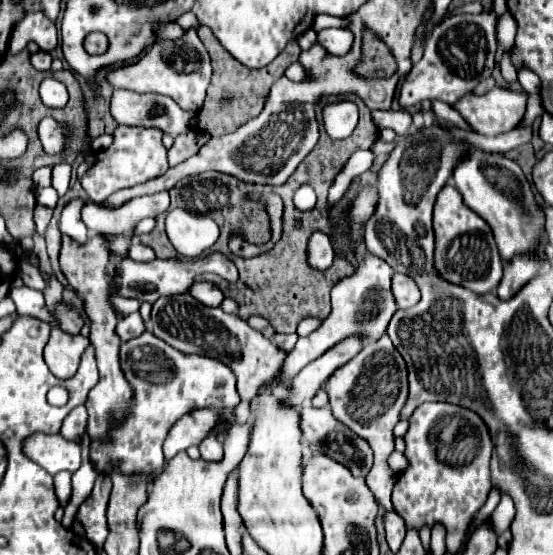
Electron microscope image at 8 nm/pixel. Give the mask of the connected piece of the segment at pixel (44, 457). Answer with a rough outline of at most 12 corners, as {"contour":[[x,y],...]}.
{"contour":[[30,434],[24,456],[48,474],[76,472],[78,442],[60,434]]}

